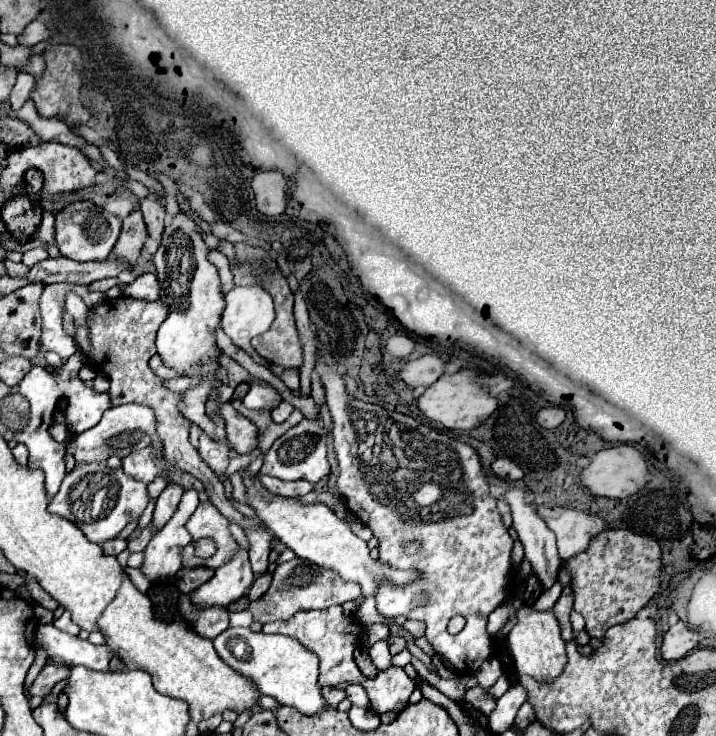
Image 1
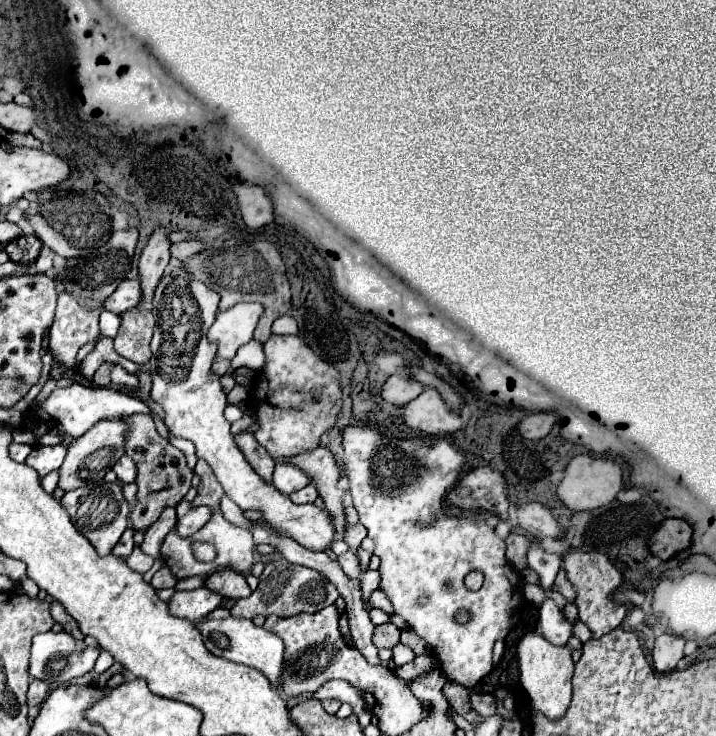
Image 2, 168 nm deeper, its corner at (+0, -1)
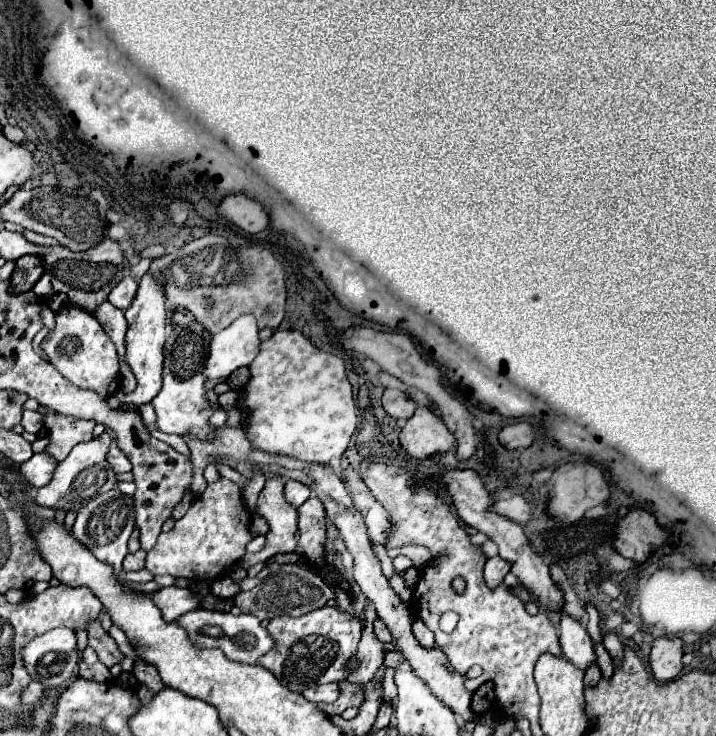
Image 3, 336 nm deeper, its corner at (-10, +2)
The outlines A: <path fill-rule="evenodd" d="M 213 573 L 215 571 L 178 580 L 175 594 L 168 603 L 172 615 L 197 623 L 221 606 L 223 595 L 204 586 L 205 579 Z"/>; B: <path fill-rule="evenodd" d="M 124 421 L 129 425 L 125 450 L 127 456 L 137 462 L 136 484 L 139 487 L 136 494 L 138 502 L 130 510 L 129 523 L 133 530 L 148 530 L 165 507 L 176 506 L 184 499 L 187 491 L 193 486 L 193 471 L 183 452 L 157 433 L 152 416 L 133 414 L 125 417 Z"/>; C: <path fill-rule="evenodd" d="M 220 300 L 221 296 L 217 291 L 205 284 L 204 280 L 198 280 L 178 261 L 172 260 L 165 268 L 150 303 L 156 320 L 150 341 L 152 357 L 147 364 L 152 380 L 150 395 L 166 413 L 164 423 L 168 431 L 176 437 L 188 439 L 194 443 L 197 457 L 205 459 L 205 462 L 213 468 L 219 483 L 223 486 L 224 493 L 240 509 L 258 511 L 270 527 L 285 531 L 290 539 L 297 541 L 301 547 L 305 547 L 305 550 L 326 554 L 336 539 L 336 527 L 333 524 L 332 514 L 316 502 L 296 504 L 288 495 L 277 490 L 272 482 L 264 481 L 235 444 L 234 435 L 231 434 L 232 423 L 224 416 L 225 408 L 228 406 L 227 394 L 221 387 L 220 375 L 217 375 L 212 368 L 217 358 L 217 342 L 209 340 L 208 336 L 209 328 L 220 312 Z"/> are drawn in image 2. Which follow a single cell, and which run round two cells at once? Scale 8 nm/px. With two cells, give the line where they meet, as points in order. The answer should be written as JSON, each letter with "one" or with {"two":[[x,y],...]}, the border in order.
{"A":{"two":[[204,586],[202,585],[190,590],[175,590]]},"B":"one","C":"one"}

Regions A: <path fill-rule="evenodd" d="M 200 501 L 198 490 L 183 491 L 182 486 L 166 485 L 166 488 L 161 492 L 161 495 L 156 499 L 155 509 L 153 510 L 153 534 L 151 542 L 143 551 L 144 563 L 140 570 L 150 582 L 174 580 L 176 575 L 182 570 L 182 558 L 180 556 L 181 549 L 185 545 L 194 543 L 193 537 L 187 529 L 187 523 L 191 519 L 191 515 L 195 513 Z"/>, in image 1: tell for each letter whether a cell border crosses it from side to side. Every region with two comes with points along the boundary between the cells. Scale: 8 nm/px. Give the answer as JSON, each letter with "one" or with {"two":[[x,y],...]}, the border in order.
{"A":{"two":[[184,491],[174,514],[154,534]]}}

